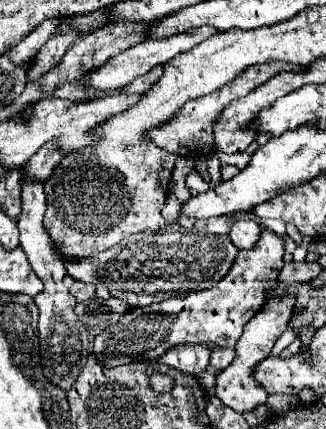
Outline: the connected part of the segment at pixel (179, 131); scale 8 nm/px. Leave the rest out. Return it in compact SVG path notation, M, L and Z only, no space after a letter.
M267 62L267 64L251 66L251 68L247 68L247 72L243 76L235 78L233 82L229 82L227 86L217 90L215 94L207 94L207 96L201 96L197 100L189 100L173 120L169 120L167 124L163 124L155 130L149 130L147 138L153 140L159 148L163 148L167 152L173 152L177 156L187 156L187 158L193 158L193 160L209 158L211 152L213 152L213 122L219 118L221 110L229 102L247 96L251 90L255 90L257 86L261 86L263 82L267 82L271 76L275 76L279 72L305 72L305 70L307 70L305 66L287 64L287 62Z

